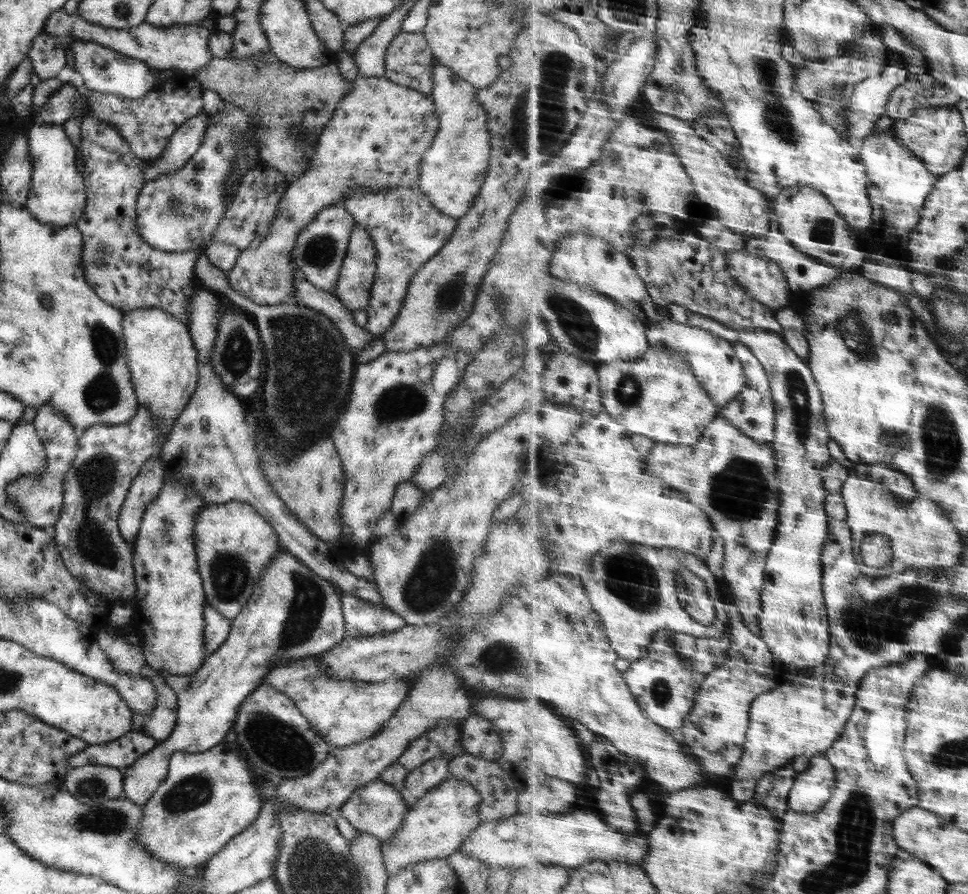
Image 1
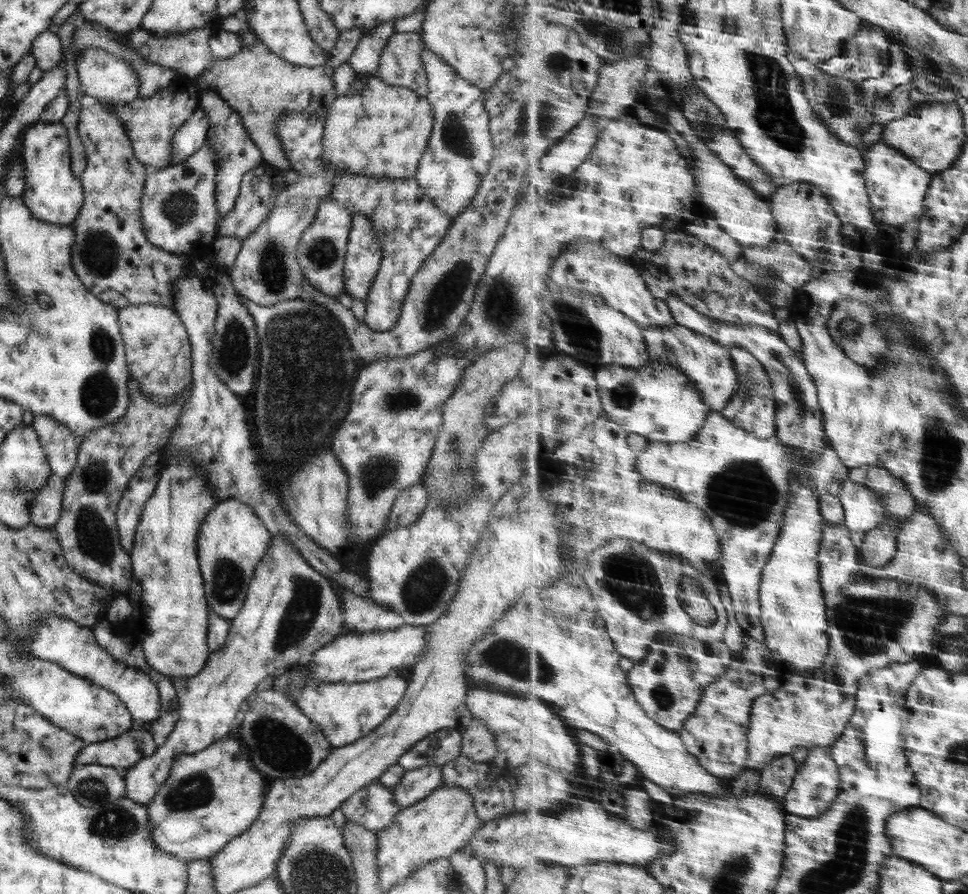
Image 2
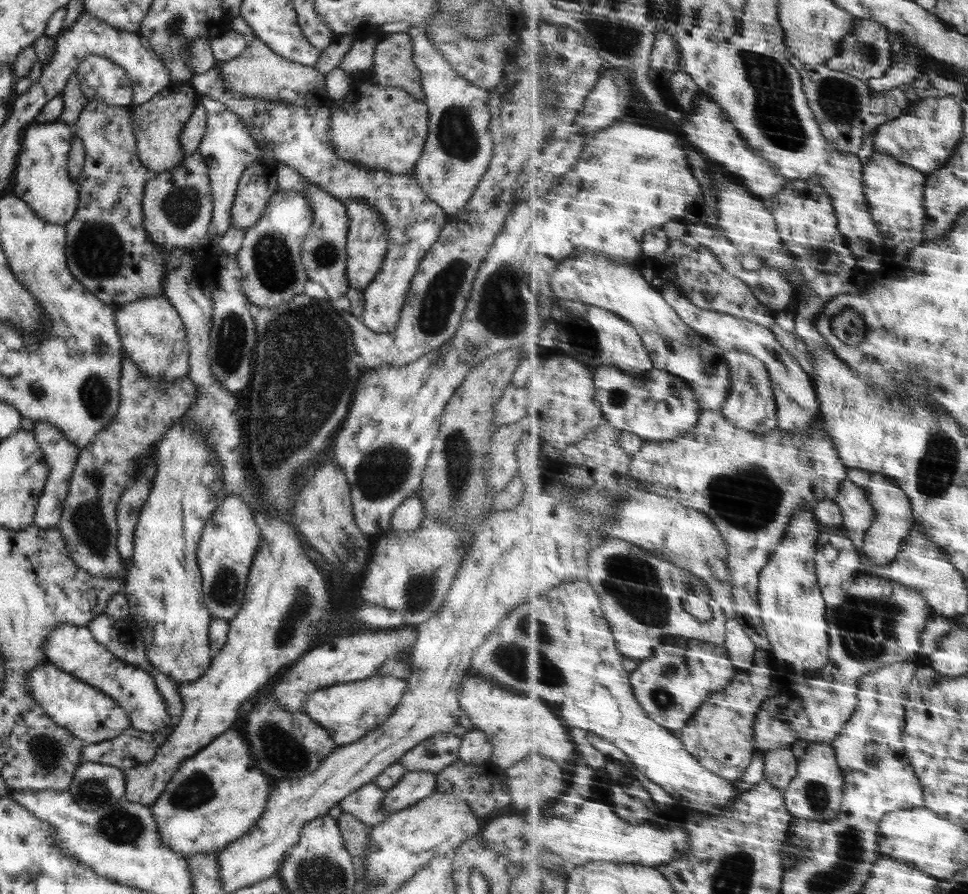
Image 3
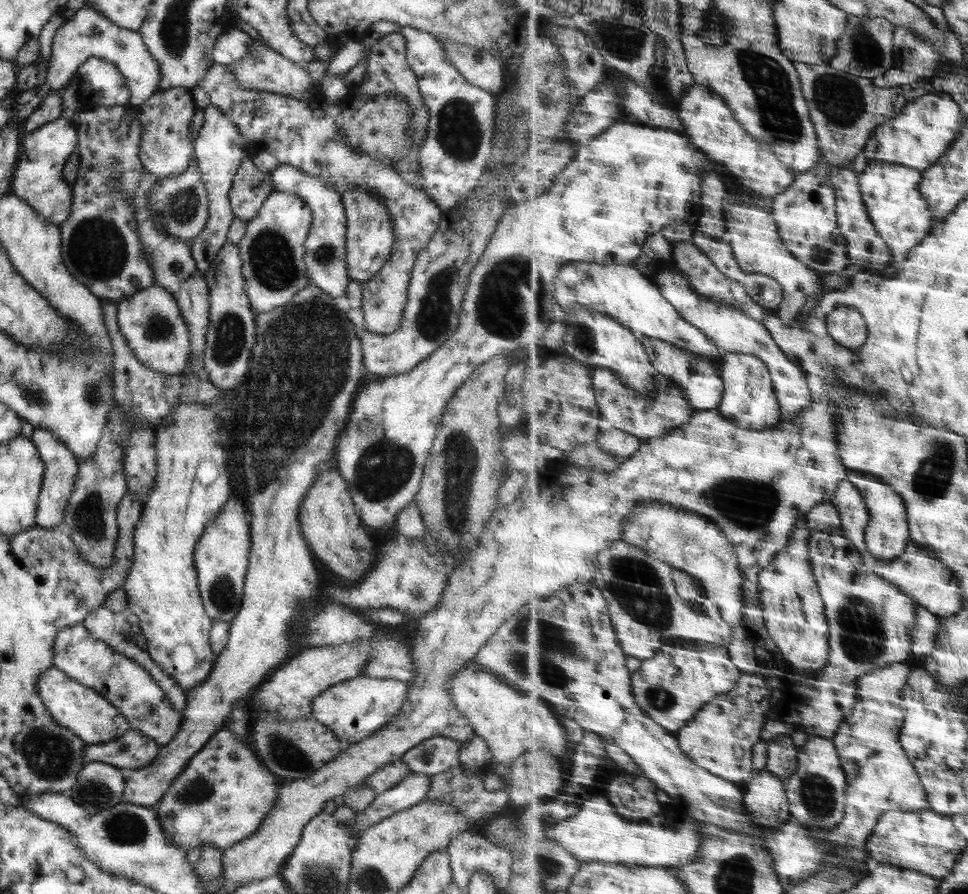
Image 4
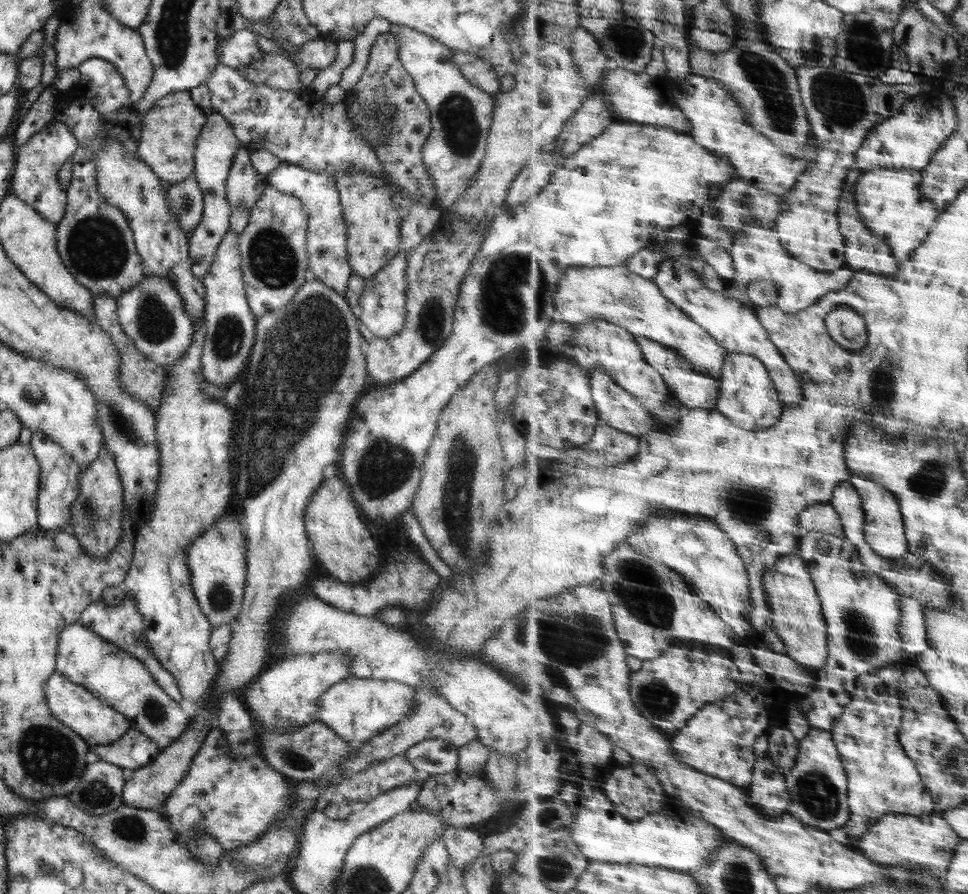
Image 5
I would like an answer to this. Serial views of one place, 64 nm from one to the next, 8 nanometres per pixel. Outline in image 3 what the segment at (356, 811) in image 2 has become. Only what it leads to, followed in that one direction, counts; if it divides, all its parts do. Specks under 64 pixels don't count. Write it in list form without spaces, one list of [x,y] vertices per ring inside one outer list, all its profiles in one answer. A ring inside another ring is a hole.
[[[371,782],[341,798],[338,805],[342,812],[351,814],[369,829],[381,824],[391,814],[381,807],[381,798],[385,798],[385,791]]]

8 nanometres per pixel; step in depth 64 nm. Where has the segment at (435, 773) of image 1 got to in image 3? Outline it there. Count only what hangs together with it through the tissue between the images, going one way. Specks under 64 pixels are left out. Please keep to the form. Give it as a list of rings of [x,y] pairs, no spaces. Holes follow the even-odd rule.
[[[417,770],[404,771],[401,779],[385,791],[385,798],[381,798],[381,807],[387,813],[408,808],[420,800],[431,795],[435,790],[435,772]]]

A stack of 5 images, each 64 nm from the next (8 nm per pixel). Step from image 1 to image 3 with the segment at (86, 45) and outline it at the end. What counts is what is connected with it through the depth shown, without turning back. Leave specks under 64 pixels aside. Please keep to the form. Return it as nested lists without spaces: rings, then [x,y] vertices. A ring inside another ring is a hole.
[[[88,54],[73,73],[86,100],[116,107],[130,106],[133,89],[128,76],[110,60]]]

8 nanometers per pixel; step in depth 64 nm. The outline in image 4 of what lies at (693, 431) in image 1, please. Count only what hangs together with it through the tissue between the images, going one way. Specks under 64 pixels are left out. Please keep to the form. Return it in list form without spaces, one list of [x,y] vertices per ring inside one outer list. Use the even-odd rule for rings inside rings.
[[[597,368],[592,374],[595,395],[599,401],[602,418],[607,420],[613,428],[624,430],[639,439],[663,438],[671,432],[681,428],[696,411],[694,406],[686,399],[686,394],[676,382],[657,372],[655,377],[656,388],[650,394],[643,394],[629,388],[611,369]]]

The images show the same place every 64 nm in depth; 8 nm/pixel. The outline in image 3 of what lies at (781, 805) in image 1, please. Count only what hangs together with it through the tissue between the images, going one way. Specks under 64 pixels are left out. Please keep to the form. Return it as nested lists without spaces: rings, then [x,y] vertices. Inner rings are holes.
[[[771,749],[764,754],[765,780],[785,793],[798,773],[798,758],[793,750]]]

